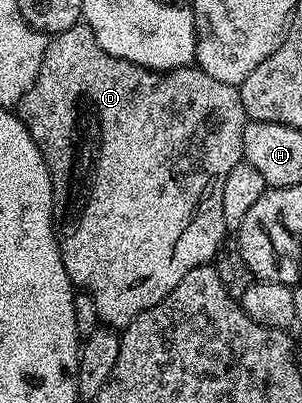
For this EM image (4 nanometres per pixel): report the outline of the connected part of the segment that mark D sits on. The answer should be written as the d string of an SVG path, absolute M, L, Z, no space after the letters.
M79 24L68 28L64 32L53 35L46 43L46 51L44 52L44 60L40 64L40 72L36 76L36 80L32 84L32 88L28 88L28 92L22 97L16 107L16 113L21 118L22 123L28 128L28 132L32 136L32 140L36 140L36 144L40 148L40 152L44 156L46 166L50 170L50 185L54 189L54 220L56 223L56 233L58 235L58 247L62 253L64 260L64 268L68 272L70 281L74 283L79 291L88 293L92 296L92 300L96 304L96 312L99 319L107 327L125 328L132 320L136 320L136 316L140 316L140 312L144 312L148 308L152 308L156 304L160 304L160 300L164 300L164 296L168 296L168 292L172 292L172 288L176 288L176 284L180 284L180 280L184 280L184 276L188 276L188 272L192 272L192 268L200 268L207 264L213 263L216 255L223 249L222 241L228 237L228 231L224 224L224 180L228 180L228 172L232 172L232 168L236 163L243 161L242 157L242 141L244 140L244 128L248 121L244 112L244 104L242 103L242 95L239 87L224 84L224 80L212 80L212 76L208 76L208 72L199 70L197 65L191 64L180 68L179 70L146 70L142 66L132 64L128 60L120 60L116 56L110 56L96 42L96 36L92 34L85 24Z

